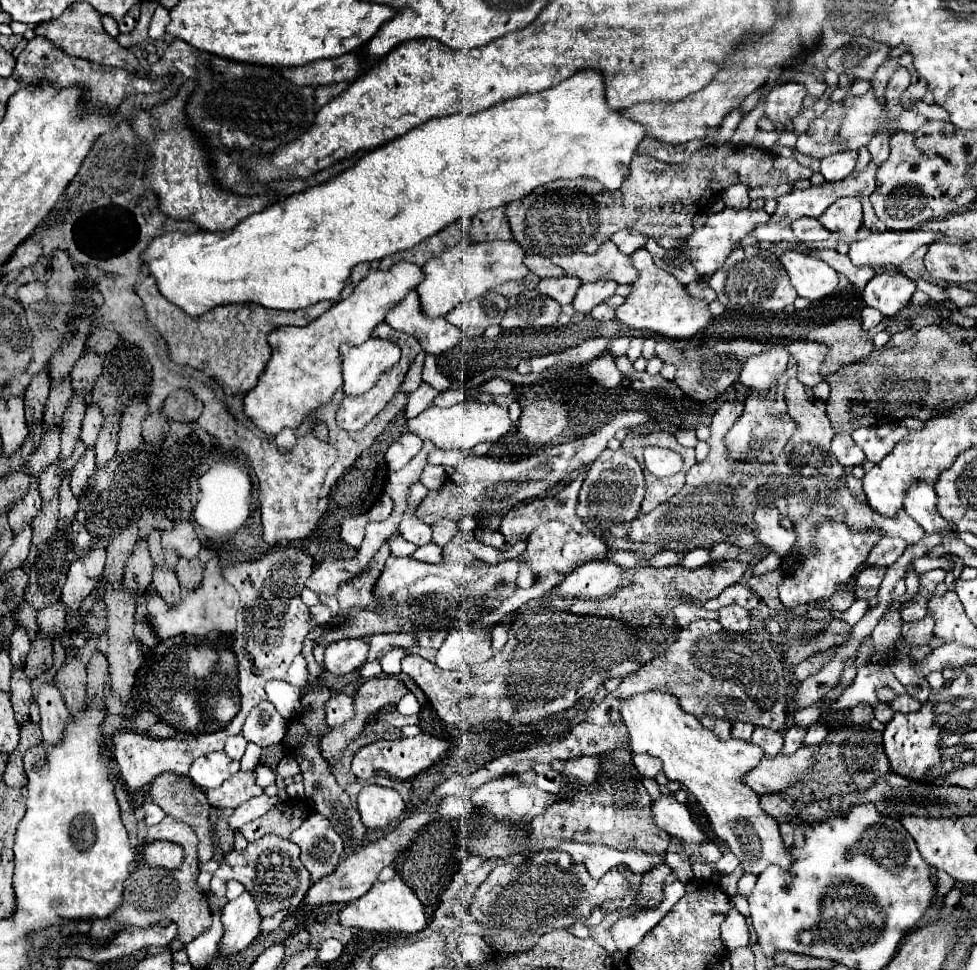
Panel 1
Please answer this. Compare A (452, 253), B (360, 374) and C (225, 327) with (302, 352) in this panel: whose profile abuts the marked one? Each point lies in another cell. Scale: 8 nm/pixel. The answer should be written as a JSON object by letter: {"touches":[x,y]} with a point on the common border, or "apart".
{"A":{"touches":[421,279]},"B":{"touches":[340,358]},"C":{"touches":[258,378]}}

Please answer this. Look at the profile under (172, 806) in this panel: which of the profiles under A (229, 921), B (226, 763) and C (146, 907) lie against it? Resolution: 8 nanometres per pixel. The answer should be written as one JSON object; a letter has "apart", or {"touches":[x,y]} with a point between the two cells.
{"A":"apart","B":{"touches":[195,783]},"C":{"touches":[193,832]}}

